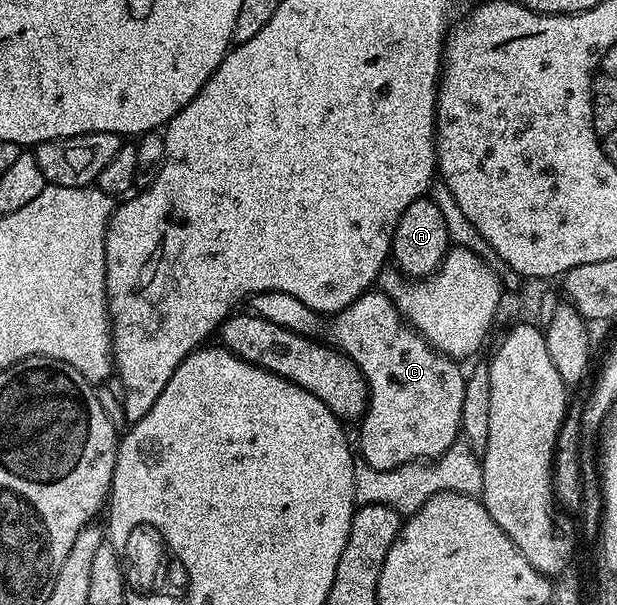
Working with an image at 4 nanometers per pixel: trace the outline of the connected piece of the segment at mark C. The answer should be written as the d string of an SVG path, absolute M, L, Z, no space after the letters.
M369 291L364 293L358 299L354 299L354 303L350 303L350 307L346 307L341 313L331 314L328 325L327 340L331 342L340 352L345 353L350 360L355 363L362 371L362 375L368 384L368 408L359 422L360 428L360 449L358 445L359 460L365 461L374 467L377 471L390 471L391 468L402 467L403 464L414 464L416 462L433 462L441 457L452 444L458 441L461 436L460 420L462 419L462 403L464 402L464 383L466 380L465 370L460 370L455 360L450 357L445 357L443 353L432 348L432 345L427 341L422 334L417 333L411 325L405 321L404 317L398 311L398 307L394 302L386 296L382 291Z

